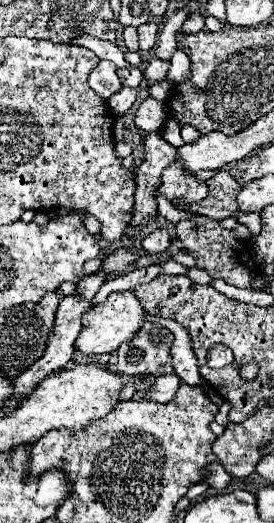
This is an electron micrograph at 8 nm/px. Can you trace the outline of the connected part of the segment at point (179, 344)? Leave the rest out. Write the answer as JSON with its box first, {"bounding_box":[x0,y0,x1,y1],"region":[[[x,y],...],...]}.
{"bounding_box":[148,317,202,387],"region":[[[150,317],[148,321],[160,323],[166,329],[170,329],[174,333],[176,339],[176,349],[172,349],[172,363],[174,363],[174,371],[182,377],[182,381],[190,387],[200,387],[202,385],[202,375],[198,373],[198,365],[196,365],[196,357],[194,351],[190,347],[190,337],[186,333],[186,329],[180,323],[174,323],[172,319],[164,319],[164,317]]]}

